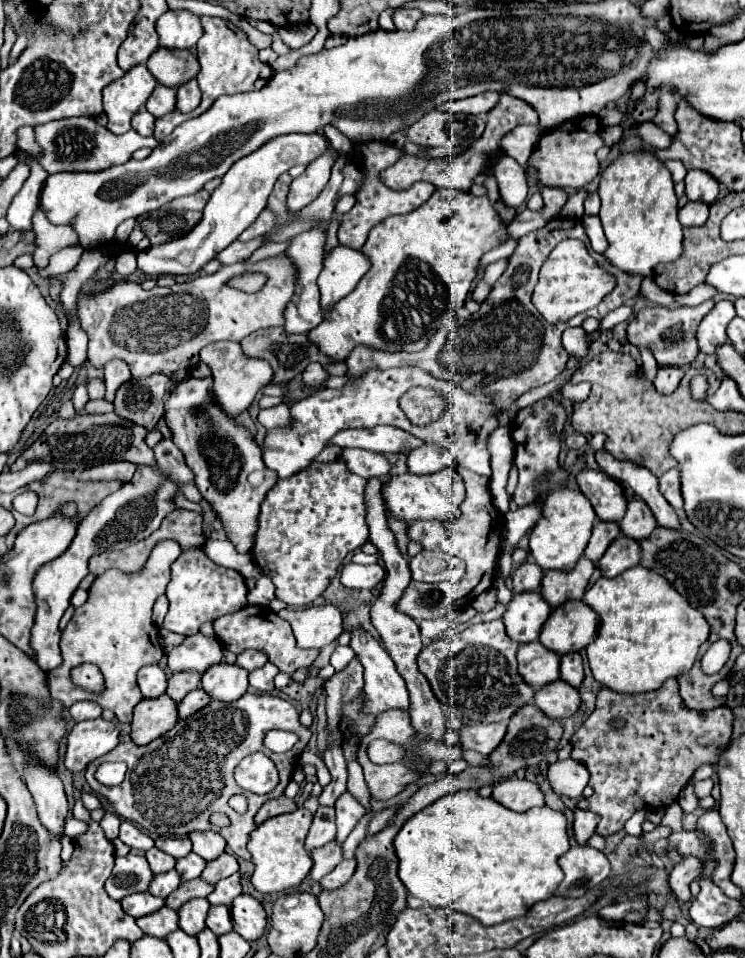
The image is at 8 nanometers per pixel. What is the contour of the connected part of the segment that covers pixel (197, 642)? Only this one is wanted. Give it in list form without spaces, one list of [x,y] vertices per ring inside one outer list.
[[[202,634],[188,636],[178,648],[168,652],[168,668],[172,672],[206,672],[210,666],[222,662],[222,644],[216,638],[206,638]]]

